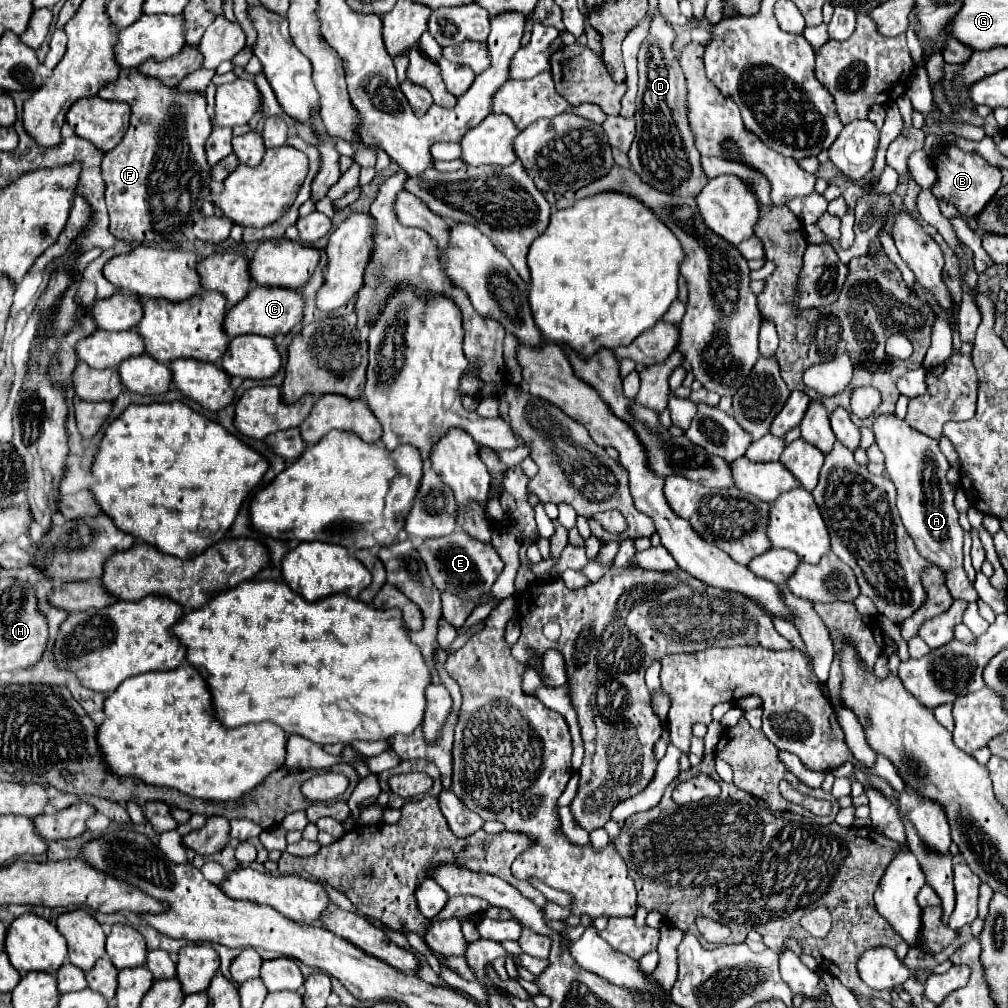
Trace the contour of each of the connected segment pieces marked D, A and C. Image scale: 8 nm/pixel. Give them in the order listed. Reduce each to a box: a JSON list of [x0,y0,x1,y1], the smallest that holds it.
[[628,13,708,197],[872,413,978,599],[224,285,304,337]]

